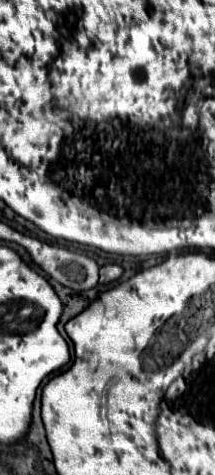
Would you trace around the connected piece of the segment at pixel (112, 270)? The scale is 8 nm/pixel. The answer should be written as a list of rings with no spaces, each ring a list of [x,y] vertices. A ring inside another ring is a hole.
[[[104,265],[100,267],[100,283],[110,283],[110,281],[116,281],[118,277],[122,275],[122,267],[120,265]]]

